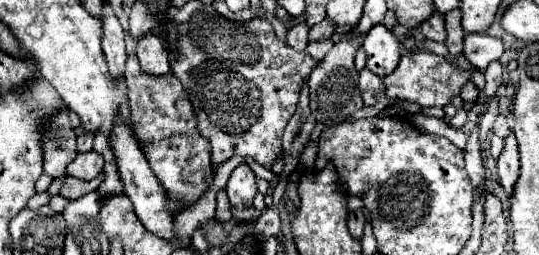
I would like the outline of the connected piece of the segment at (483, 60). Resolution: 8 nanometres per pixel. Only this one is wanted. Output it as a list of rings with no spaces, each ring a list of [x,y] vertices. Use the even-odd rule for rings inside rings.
[[[468,33],[464,37],[464,55],[480,71],[484,71],[490,65],[490,61],[500,59],[502,53],[504,53],[504,45],[496,37],[490,37],[486,33],[478,33],[478,35]]]

